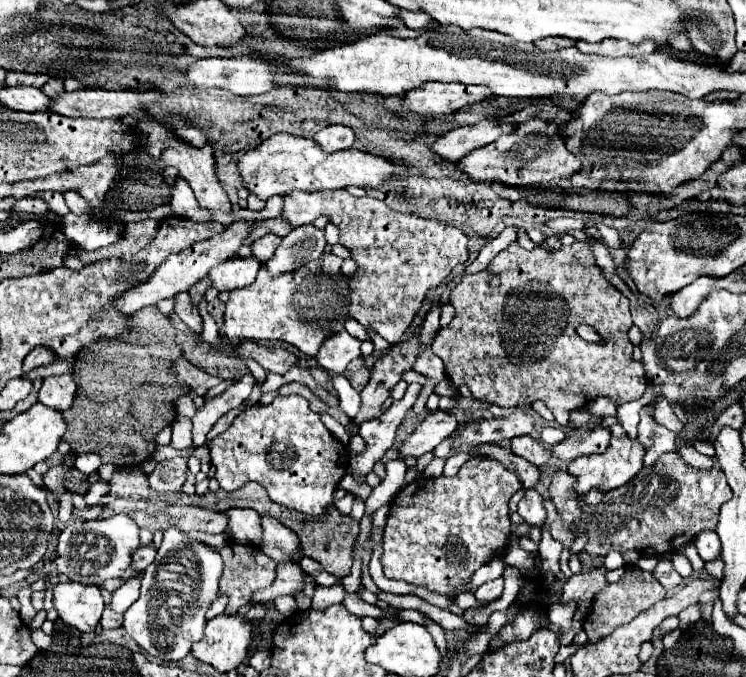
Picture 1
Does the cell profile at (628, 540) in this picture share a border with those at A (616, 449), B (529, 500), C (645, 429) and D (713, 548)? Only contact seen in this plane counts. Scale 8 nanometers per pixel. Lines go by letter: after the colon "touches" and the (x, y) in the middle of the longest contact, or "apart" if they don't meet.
A: touches (626, 482)
B: apart
C: touches (658, 458)
D: touches (702, 532)

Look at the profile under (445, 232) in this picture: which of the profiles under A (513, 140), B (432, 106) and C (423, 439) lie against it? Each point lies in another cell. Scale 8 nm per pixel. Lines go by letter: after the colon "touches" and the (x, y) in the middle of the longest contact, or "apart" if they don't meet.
A: apart
B: apart
C: apart

